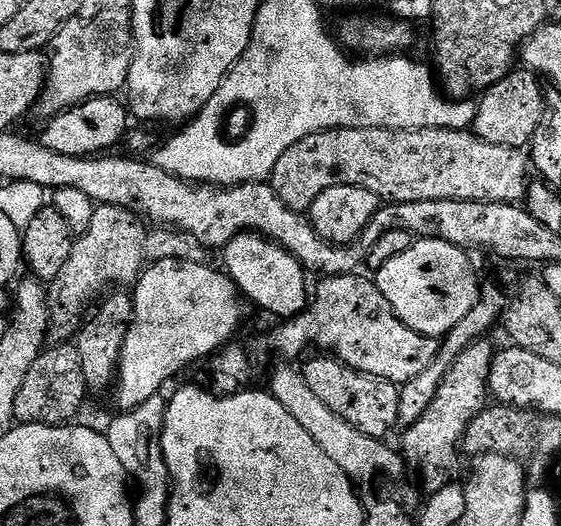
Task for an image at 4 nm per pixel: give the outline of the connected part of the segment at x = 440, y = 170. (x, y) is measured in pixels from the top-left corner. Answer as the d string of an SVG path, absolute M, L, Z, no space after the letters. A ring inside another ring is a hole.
M334 127L332 131L313 133L285 149L281 161L277 161L271 171L269 182L280 201L300 213L310 212L313 201L317 201L325 189L337 189L337 185L369 189L380 201L388 203L452 199L522 204L527 198L527 169L529 171L529 155L524 148L489 145L489 141L481 141L470 130L394 131L388 127Z

